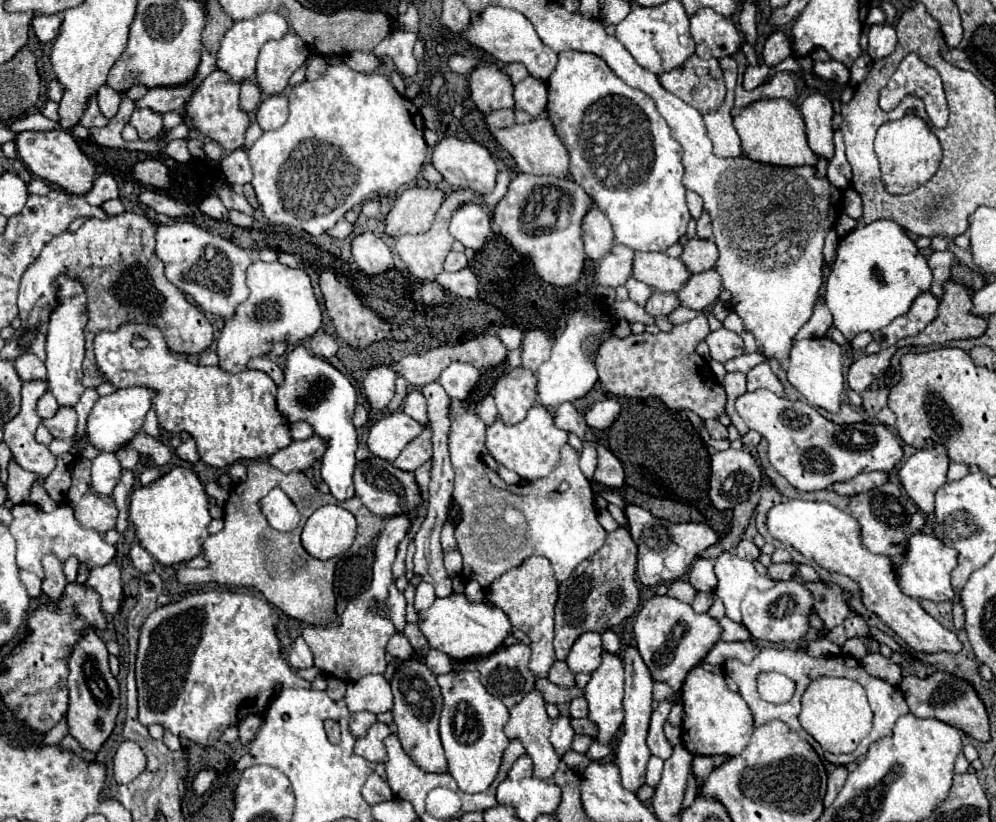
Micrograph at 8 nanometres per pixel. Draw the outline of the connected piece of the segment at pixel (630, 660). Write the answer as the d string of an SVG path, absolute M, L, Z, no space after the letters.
M626 646L622 650L624 656L624 668L626 668L626 694L624 694L624 736L620 740L618 746L618 756L616 756L616 764L620 768L620 776L622 776L622 786L628 792L638 792L644 782L646 782L646 764L650 760L650 748L646 744L648 738L648 726L650 726L650 716L652 716L652 678L650 672L642 660L642 656L638 654L638 650L634 646Z

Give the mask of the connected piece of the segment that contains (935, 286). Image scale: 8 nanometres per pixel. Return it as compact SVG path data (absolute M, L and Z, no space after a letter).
M950 250L934 252L934 254L928 258L928 264L930 264L930 270L932 270L932 274L934 274L930 292L932 292L936 298L942 298L942 294L944 294L942 284L950 278L950 268L952 268L952 264L954 264L954 254L952 254Z

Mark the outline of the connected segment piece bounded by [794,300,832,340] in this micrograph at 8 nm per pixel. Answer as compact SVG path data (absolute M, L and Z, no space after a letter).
M820 300L814 308L812 318L800 328L800 332L794 336L794 340L802 340L802 338L816 338L816 336L824 336L824 332L832 326L832 314L828 312L826 304Z

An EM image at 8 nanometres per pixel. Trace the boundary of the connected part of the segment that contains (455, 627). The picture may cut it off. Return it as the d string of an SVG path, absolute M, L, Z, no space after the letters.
M450 594L446 598L436 598L428 610L420 612L418 626L426 636L430 648L448 654L452 660L488 656L496 648L500 648L514 630L510 618L498 606L490 606L486 602L470 602L466 594Z

